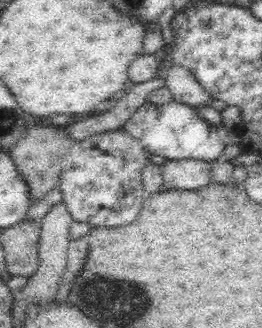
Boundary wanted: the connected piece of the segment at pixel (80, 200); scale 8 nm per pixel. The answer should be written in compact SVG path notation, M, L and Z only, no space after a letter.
M122 130L115 131L104 131L101 133L93 134L88 138L85 138L81 141L76 141L72 148L68 151L68 154L65 154L59 164L59 174L58 174L58 186L63 194L63 203L66 205L69 214L72 215L74 221L78 222L87 222L92 227L96 226L108 226L108 227L117 227L130 224L136 215L142 210L143 207L143 170L146 164L149 162L149 152L140 144L140 141L137 138L130 136L128 133L125 133Z

